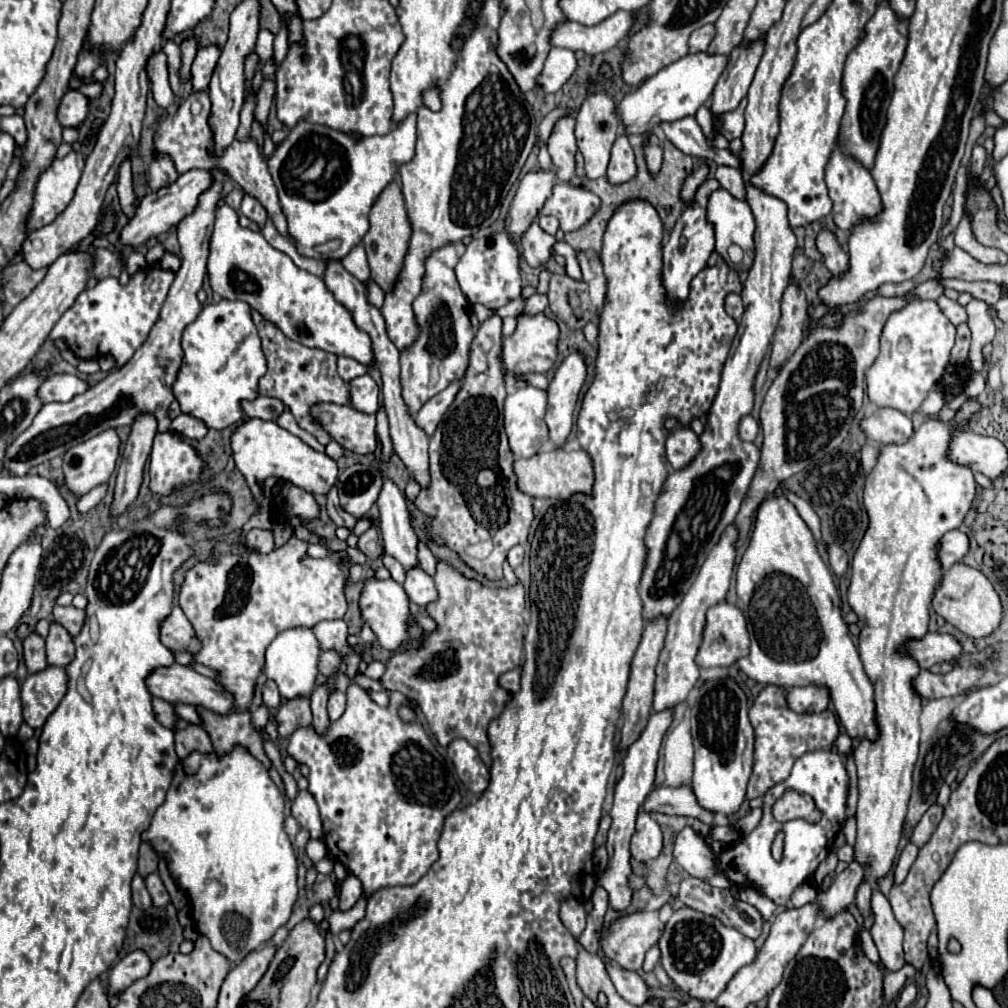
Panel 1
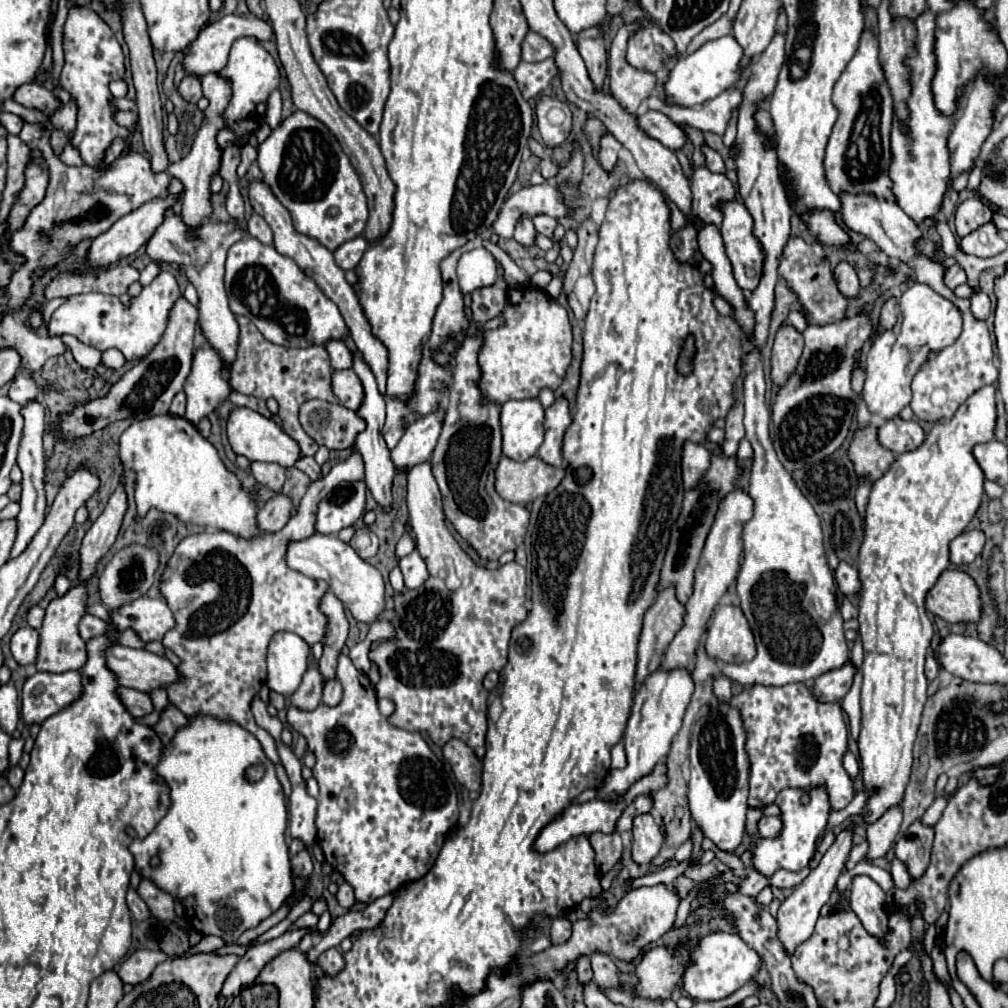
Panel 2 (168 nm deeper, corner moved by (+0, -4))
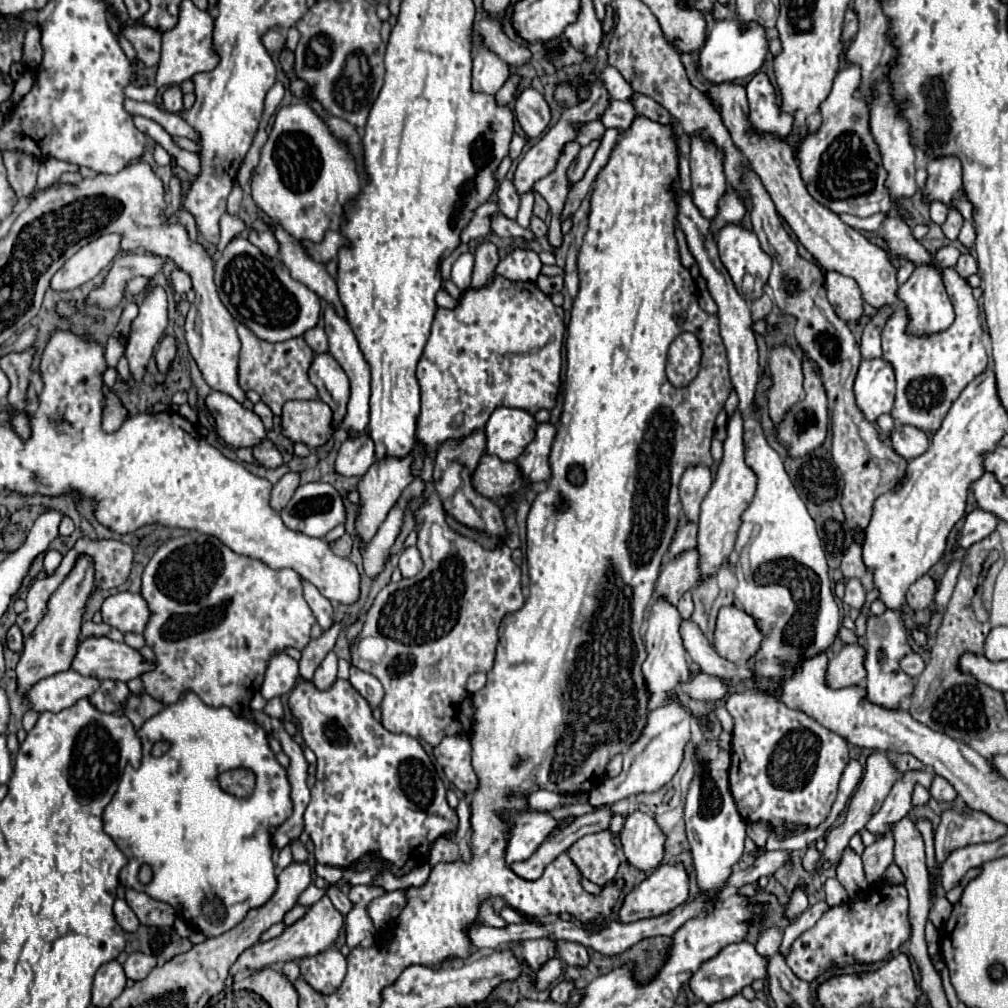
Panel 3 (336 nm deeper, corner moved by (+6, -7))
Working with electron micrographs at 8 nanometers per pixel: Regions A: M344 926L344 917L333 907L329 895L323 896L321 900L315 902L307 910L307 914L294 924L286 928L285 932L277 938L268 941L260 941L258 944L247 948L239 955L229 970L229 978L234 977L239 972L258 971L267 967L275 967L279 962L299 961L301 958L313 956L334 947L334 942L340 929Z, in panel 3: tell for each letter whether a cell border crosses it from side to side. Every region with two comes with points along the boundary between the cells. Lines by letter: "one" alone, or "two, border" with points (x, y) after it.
A: one

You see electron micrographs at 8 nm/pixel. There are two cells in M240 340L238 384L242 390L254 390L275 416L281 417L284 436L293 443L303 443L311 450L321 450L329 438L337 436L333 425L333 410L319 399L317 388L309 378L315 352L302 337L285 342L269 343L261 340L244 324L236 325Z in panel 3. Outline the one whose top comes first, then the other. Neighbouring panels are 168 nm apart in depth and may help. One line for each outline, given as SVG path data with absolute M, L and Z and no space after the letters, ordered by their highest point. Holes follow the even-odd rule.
M244 324L236 325L240 340L240 356L238 361L238 384L242 390L254 390L261 396L261 401L269 406L275 416L282 416L285 402L291 400L317 400L317 388L309 378L309 370L315 352L310 349L302 337L285 342L269 343L261 340Z
M320 399L285 402L281 422L284 436L293 443L307 445L311 450L321 450L338 432L333 425L333 410Z

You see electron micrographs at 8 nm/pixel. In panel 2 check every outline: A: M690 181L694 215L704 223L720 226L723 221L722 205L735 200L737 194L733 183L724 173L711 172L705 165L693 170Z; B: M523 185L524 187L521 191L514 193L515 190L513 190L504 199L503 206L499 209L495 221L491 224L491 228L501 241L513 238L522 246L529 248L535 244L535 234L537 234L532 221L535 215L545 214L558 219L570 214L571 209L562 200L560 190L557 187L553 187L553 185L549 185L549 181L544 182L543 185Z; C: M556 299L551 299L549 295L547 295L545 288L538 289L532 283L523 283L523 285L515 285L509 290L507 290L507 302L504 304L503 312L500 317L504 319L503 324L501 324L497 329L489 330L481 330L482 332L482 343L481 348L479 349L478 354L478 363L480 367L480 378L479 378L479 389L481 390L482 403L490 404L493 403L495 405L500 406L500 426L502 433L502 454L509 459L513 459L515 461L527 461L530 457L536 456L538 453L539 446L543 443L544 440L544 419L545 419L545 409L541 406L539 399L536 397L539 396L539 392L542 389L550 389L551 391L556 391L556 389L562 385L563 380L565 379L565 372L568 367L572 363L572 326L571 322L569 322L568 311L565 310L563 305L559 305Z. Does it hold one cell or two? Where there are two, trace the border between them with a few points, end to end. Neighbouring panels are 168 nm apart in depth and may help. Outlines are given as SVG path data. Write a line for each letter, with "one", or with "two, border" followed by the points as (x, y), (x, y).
A: one
B: two, border (531, 218), (527, 214), (523, 214), (514, 225), (512, 237)
C: two, border (536, 398), (509, 399), (499, 405)

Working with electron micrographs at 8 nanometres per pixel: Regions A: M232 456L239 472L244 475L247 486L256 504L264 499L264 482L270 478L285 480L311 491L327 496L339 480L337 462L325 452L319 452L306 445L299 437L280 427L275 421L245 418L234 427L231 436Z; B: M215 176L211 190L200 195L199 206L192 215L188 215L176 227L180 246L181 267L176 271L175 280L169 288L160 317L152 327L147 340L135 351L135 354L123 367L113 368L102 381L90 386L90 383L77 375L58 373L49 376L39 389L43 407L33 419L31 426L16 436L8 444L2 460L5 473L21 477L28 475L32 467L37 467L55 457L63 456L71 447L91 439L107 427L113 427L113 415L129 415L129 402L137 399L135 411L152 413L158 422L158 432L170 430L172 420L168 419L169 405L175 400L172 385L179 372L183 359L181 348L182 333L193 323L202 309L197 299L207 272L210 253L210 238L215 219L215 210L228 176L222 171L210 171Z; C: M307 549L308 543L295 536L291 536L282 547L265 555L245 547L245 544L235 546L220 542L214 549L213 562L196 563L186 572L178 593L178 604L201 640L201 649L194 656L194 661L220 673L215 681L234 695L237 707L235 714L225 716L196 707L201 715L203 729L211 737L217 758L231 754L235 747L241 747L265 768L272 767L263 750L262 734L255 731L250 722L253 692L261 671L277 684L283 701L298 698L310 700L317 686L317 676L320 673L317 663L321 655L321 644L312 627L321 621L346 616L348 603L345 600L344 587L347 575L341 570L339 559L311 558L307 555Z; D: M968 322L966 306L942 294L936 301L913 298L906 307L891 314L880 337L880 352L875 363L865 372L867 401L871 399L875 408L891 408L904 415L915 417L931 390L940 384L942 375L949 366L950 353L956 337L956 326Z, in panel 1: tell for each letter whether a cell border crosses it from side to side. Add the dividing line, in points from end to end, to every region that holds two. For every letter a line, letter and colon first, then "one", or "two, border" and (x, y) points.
A: one
B: two, border (89, 385), (82, 393), (65, 402), (49, 401), (43, 404)
C: two, border (311, 628), (307, 626), (294, 626), (283, 630), (266, 647), (262, 670)
D: two, border (936, 301), (939, 309), (955, 326)

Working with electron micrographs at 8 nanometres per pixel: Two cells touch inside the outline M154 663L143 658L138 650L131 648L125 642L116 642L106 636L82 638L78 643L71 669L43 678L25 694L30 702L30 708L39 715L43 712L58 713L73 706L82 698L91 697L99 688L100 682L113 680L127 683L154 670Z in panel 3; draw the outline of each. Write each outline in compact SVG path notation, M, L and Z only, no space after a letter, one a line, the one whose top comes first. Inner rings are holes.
M101 636L82 638L78 643L77 654L71 664L71 669L81 676L96 678L99 682L113 680L127 683L129 680L140 678L141 675L154 670L154 663L143 658L138 650L131 648L125 642L116 642L106 636Z
M69 669L43 678L25 694L30 702L30 708L39 715L43 712L58 713L73 706L82 698L91 697L99 685L100 682L96 678L81 676L75 670Z

